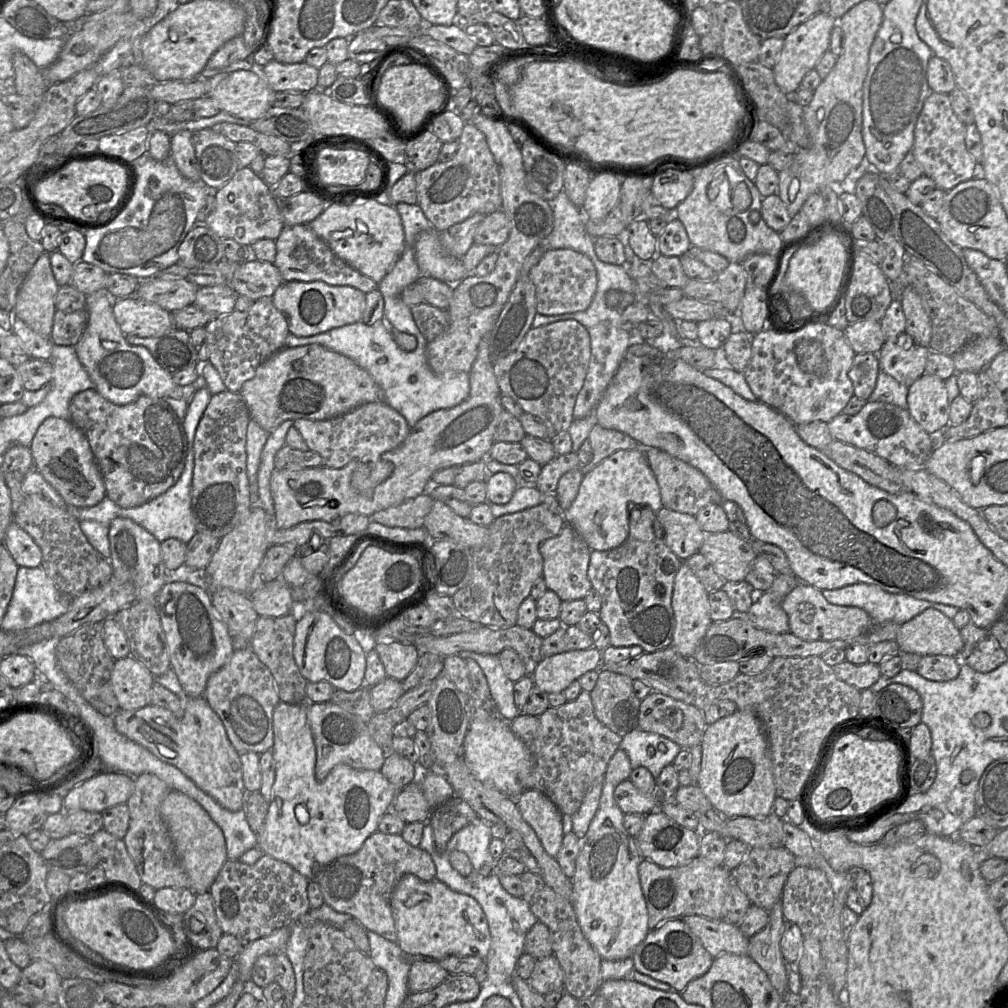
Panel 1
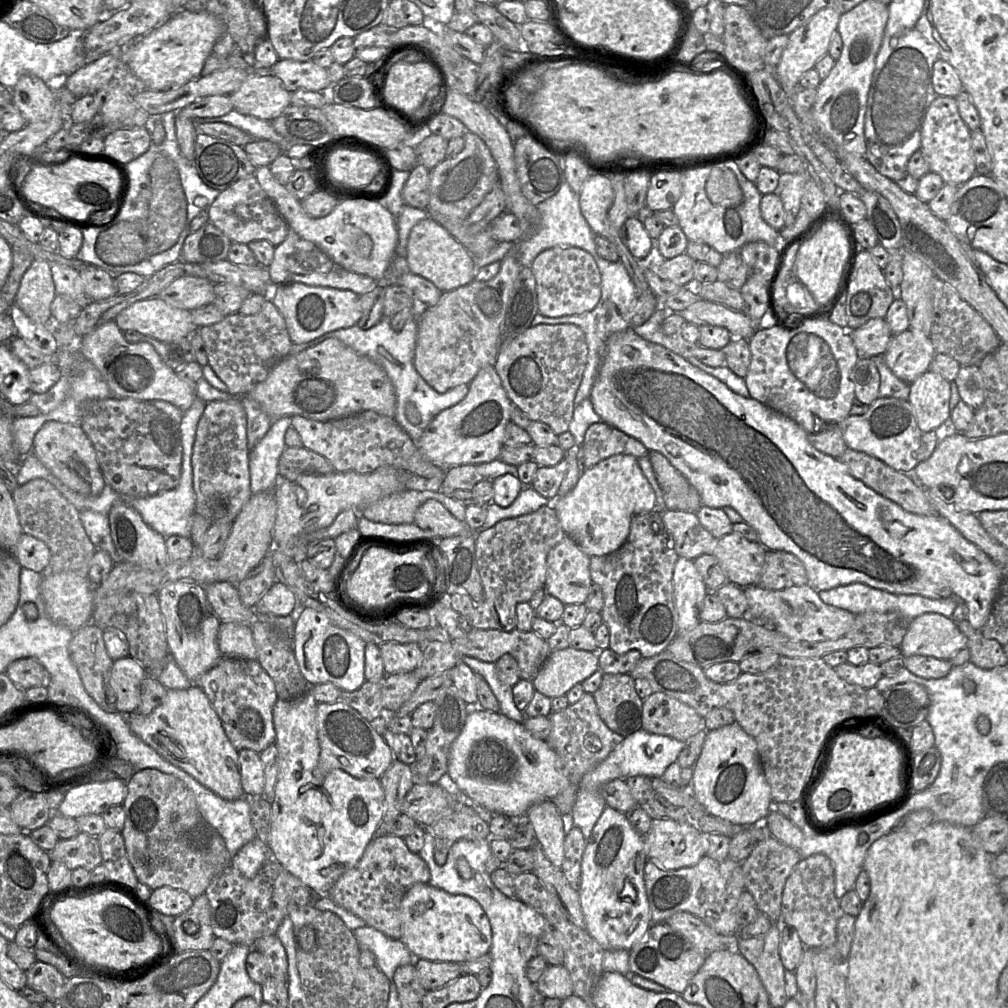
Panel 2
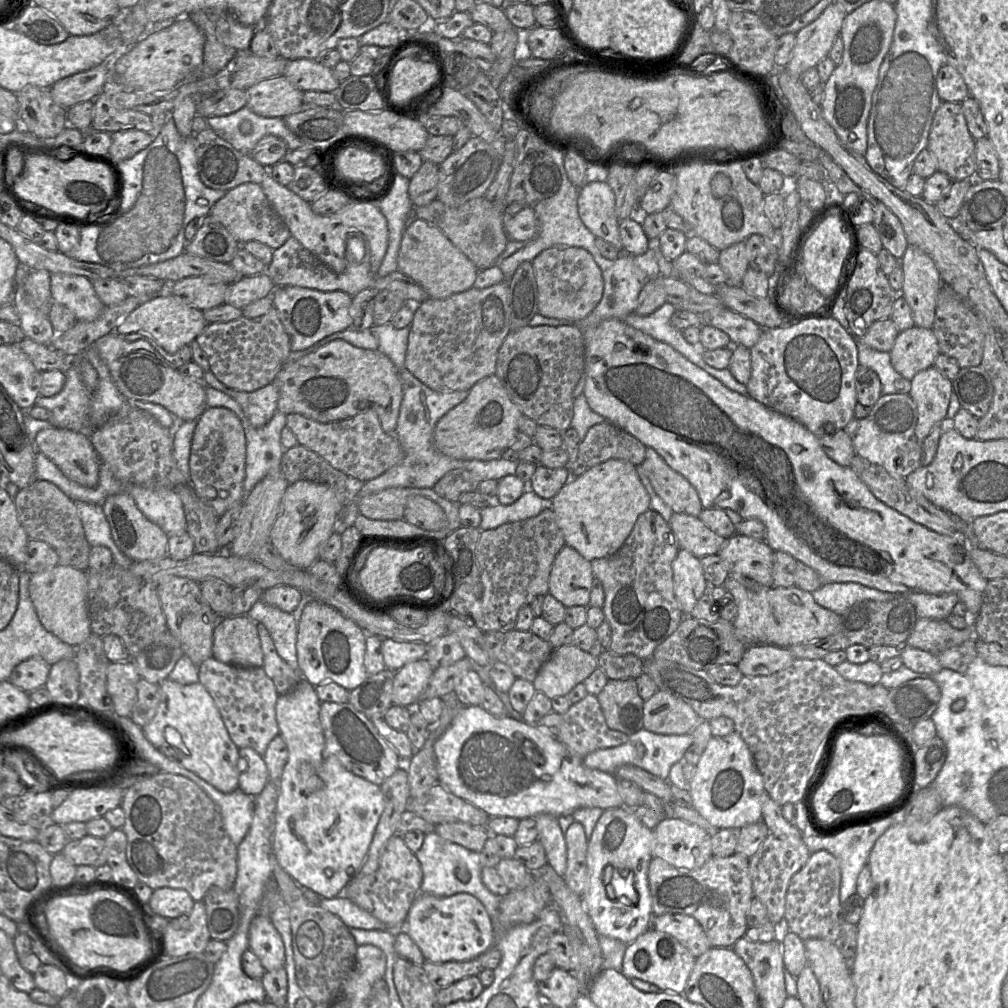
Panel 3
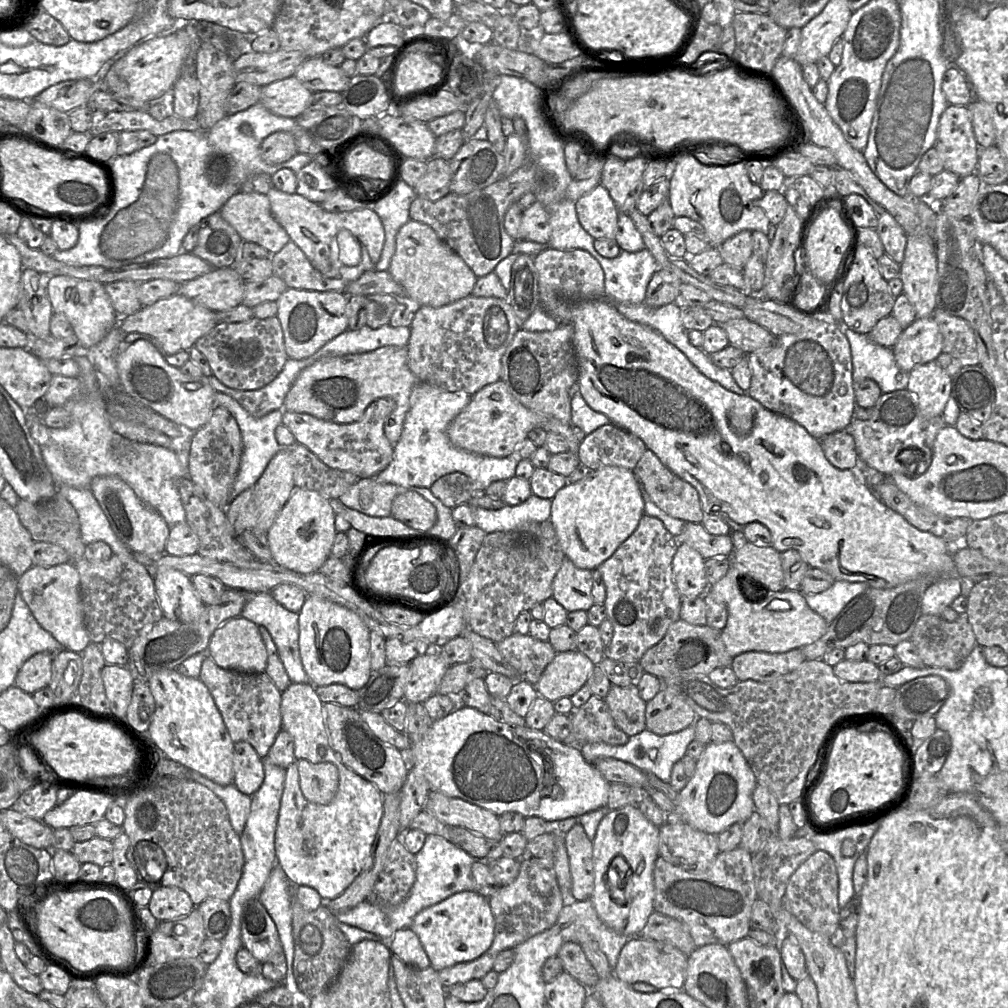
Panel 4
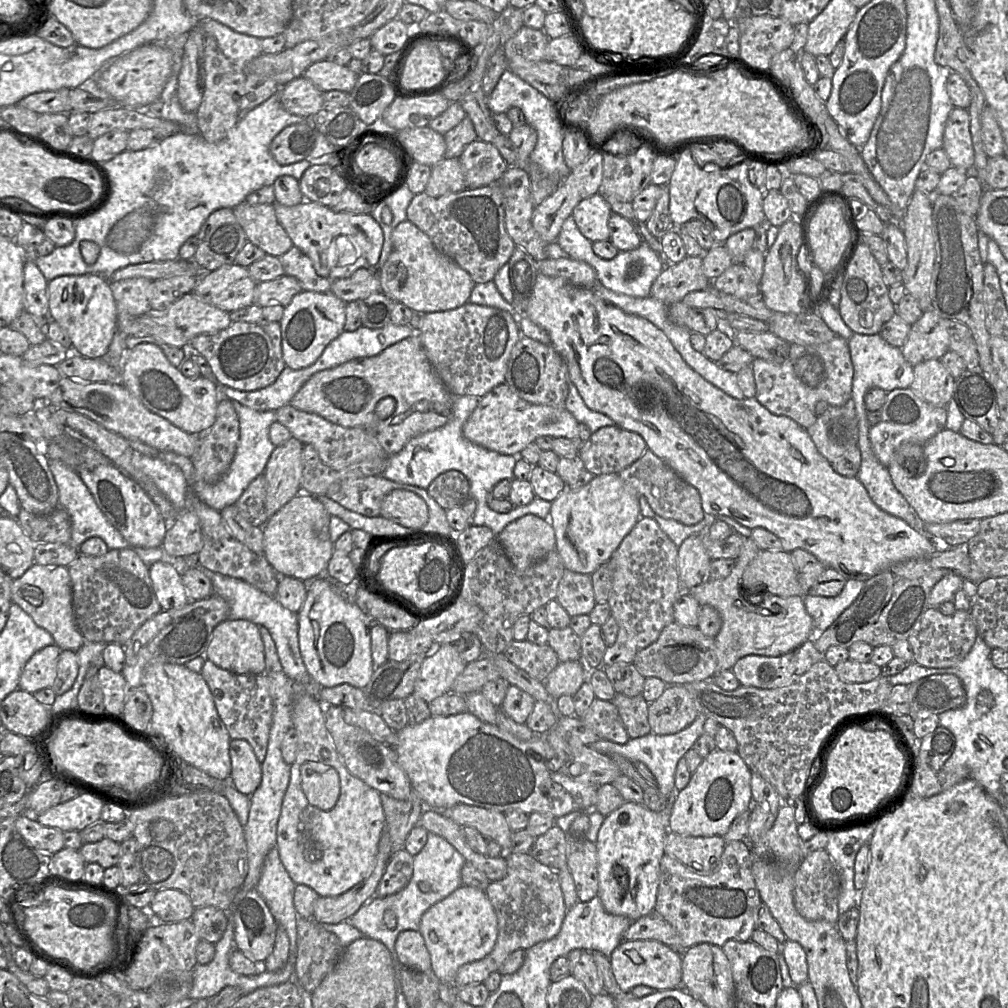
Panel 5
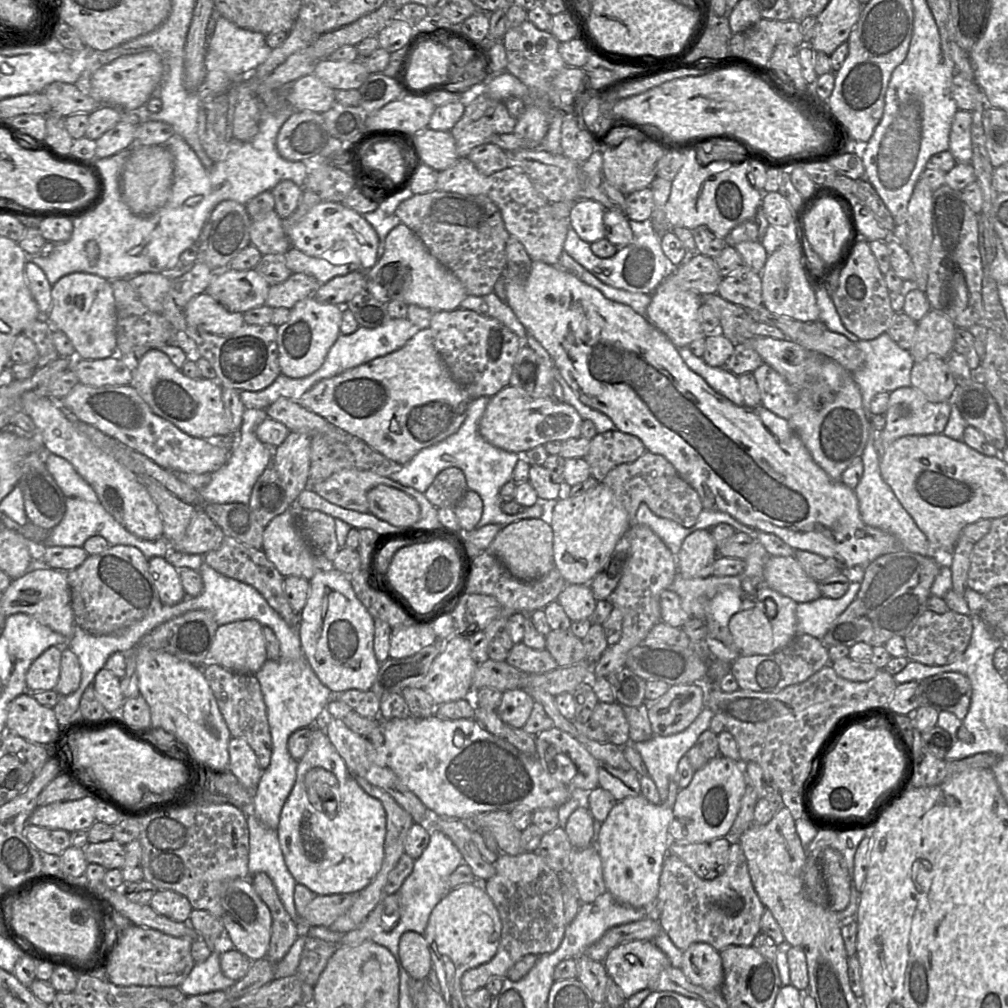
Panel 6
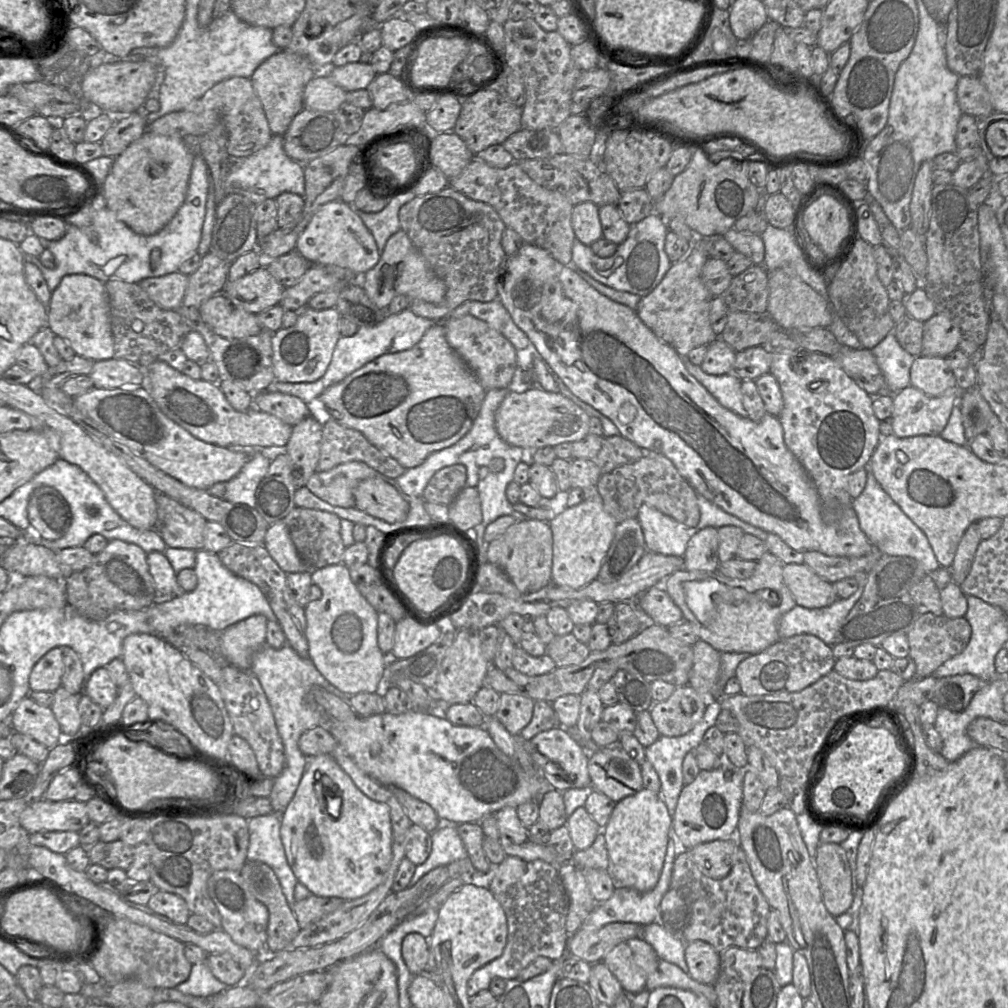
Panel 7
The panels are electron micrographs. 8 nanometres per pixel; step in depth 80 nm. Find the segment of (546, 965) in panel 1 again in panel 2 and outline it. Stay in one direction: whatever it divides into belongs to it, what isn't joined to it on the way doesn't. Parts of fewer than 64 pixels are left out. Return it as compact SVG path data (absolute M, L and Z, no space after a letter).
M548 965L535 989L541 998L565 998L573 995L573 985L569 972L563 965Z

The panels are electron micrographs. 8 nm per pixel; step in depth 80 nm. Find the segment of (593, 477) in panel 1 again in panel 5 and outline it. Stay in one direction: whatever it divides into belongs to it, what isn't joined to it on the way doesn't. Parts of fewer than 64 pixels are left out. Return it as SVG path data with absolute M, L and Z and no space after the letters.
M618 473L594 476L578 491L562 492L551 504L550 525L565 569L591 575L611 558L640 518L637 492Z

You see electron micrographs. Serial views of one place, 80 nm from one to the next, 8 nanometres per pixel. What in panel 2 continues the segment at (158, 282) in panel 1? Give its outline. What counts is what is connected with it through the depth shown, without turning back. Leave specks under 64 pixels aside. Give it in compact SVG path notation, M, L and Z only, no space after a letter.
M184 276L164 288L159 297L172 306L191 311L213 303L214 284L206 278Z

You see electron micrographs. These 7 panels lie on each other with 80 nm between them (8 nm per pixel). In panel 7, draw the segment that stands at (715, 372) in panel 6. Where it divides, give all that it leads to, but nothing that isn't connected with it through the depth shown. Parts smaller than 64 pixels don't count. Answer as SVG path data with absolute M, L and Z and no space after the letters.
M687 355L687 371L726 409L741 417L747 417L742 404L742 381L734 373L724 375L710 375L705 373L700 366L690 362Z

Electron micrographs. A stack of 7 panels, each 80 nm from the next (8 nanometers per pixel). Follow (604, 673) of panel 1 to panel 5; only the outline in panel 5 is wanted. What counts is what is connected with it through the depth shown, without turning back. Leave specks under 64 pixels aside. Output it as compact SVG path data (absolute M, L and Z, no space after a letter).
M616 693L611 702L616 706L630 739L651 733L648 723L648 706L642 695L628 697Z

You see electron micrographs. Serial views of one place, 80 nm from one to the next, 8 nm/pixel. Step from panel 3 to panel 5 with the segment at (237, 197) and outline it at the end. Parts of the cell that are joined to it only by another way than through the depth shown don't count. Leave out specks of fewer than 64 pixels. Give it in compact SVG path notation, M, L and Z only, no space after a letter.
M243 202L233 208L247 240L266 254L281 257L293 243L278 222L272 204L249 205Z

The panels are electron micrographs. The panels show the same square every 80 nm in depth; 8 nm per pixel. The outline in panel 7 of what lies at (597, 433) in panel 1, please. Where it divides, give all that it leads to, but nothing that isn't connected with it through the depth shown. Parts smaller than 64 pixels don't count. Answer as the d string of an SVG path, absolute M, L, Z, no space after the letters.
M621 435L603 437L602 447L593 459L601 474L612 472L615 468L633 464L644 456L644 451Z

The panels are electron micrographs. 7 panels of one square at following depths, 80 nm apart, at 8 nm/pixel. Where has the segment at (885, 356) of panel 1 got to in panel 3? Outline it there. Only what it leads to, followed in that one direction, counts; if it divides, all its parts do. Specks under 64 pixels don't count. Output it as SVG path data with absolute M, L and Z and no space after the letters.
M914 325L898 334L889 353L893 368L911 381L918 372L934 365L940 349L932 328Z

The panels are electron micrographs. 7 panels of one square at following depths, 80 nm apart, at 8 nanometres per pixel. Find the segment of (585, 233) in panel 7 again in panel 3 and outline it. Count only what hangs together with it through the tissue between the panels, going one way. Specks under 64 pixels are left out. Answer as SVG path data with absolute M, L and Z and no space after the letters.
M590 182L579 188L577 206L582 222L595 237L613 245L620 251L620 256L626 254L619 234L620 221L615 213L615 195L607 182Z

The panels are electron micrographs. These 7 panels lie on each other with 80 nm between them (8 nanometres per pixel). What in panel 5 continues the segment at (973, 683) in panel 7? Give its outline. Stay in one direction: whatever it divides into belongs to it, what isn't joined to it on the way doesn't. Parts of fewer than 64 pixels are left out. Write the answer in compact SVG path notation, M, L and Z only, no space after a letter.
M953 674L931 675L908 685L910 714L922 712L941 714L962 708L966 691L961 680Z

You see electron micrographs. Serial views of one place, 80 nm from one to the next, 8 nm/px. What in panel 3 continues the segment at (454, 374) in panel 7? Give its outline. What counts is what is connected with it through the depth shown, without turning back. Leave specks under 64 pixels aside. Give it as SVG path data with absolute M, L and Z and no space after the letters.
M334 340L303 358L285 363L271 382L279 392L277 411L298 413L328 423L374 410L386 433L395 434L403 387L393 362L377 350L363 349Z

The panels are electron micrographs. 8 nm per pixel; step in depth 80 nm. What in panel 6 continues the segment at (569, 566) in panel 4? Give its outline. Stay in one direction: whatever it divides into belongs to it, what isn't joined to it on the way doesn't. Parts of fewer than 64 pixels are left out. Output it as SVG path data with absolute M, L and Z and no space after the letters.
M566 584L556 600L571 621L589 619L597 601L589 585Z

